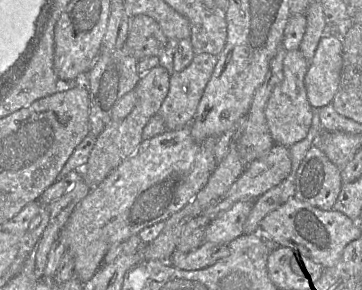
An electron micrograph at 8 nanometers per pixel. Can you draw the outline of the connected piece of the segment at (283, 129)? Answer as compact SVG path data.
M299 49L285 53L282 80L273 89L265 106L267 127L275 144L289 147L303 140L308 134L314 113L304 87L304 77L308 66L308 61Z

